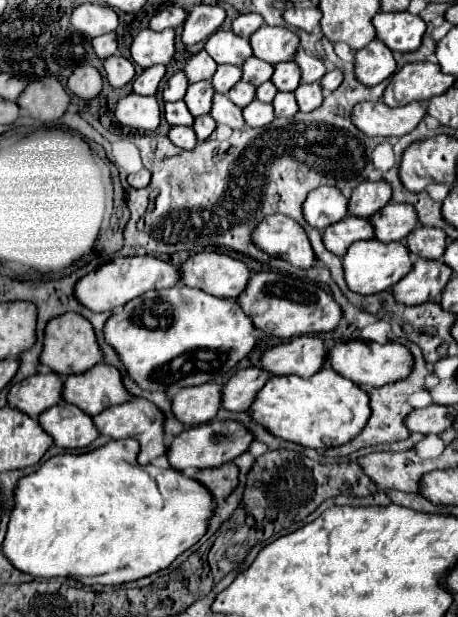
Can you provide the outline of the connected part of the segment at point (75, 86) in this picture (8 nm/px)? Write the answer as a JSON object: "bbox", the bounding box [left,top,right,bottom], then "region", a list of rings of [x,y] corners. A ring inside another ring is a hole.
{"bbox":[67,65,103,99],"region":[[[81,65],[69,77],[67,89],[81,99],[93,99],[103,89],[103,75],[93,65]]]}

